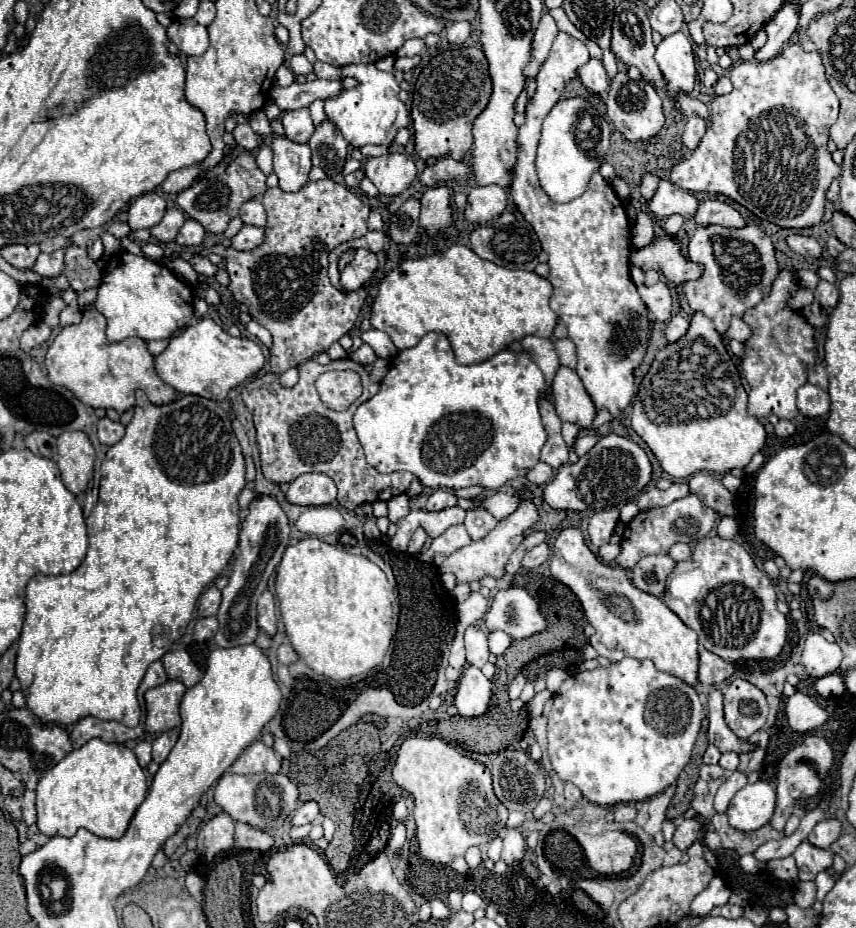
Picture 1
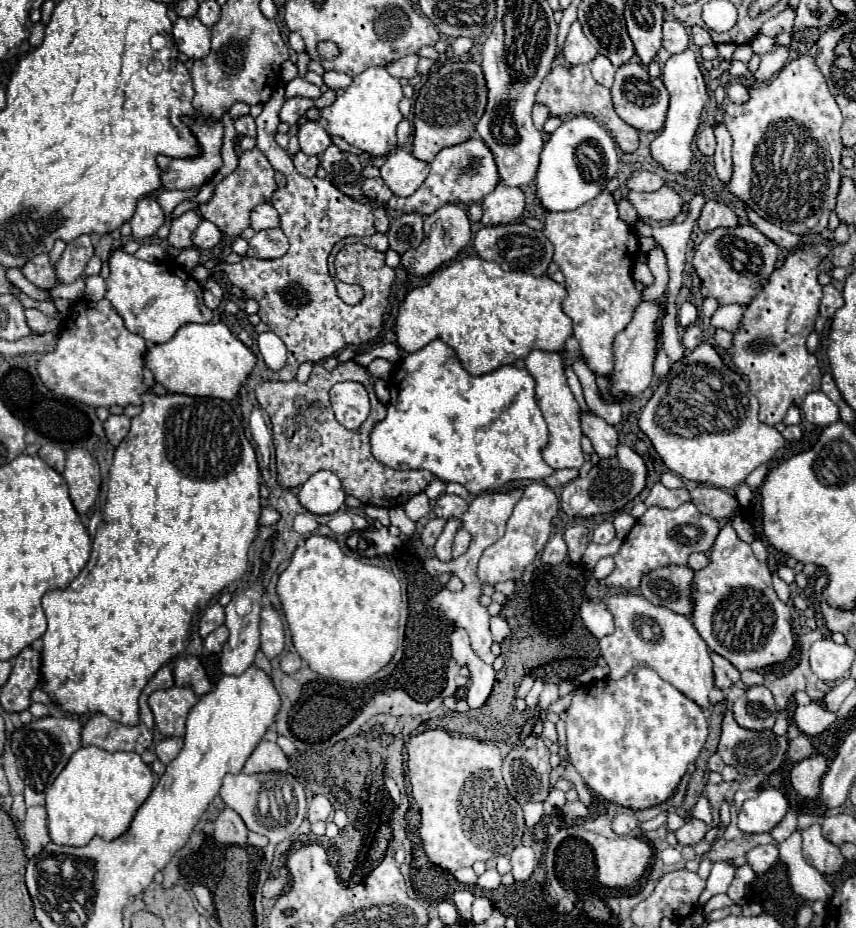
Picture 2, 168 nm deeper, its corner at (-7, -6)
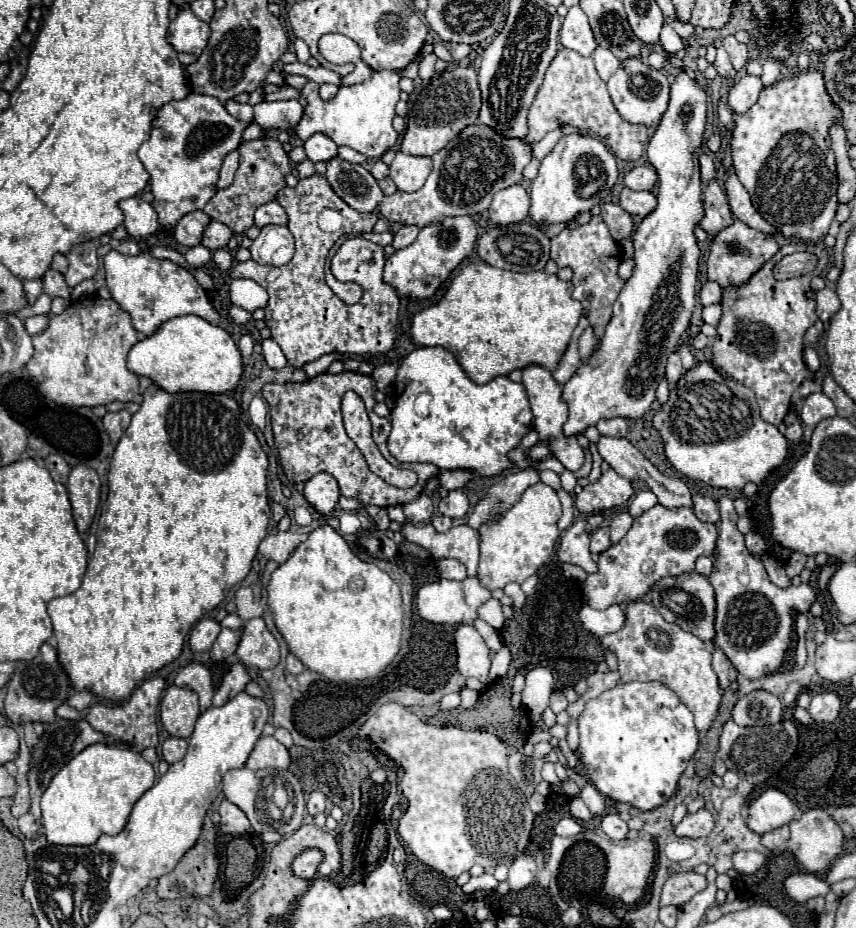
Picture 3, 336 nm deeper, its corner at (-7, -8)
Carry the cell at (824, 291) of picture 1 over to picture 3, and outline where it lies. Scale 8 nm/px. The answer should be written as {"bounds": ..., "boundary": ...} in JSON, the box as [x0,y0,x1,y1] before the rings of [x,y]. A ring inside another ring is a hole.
{"bounds":[816,286,840,324],"boundary":[[[826,286],[824,290],[816,292],[816,314],[824,324],[838,312],[838,308],[840,308],[840,300],[832,288]]]}

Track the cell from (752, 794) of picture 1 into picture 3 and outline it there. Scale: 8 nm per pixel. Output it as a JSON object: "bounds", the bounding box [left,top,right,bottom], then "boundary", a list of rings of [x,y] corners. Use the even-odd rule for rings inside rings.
{"bounds":[748,790,794,834],"boundary":[[[764,790],[752,804],[748,816],[748,828],[756,834],[772,832],[794,818],[794,802],[780,790]]]}

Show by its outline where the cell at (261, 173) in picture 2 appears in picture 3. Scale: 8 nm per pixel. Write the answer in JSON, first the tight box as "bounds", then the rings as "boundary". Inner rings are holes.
{"bounds":[204,138,290,234],"boundary":[[[260,138],[242,142],[240,148],[240,166],[234,174],[234,184],[226,190],[218,190],[210,202],[204,206],[204,212],[222,224],[226,224],[234,234],[244,234],[254,224],[254,212],[258,206],[276,198],[278,190],[286,186],[286,172],[290,174],[290,158],[284,152],[282,144],[276,138]]]}

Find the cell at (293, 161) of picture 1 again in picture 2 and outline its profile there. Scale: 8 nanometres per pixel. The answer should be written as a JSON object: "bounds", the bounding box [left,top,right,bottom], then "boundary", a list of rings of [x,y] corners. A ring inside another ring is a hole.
{"bounds":[292,152,320,176],"boundary":[[[304,152],[294,154],[292,160],[294,160],[296,172],[302,174],[302,176],[314,176],[314,174],[316,174],[316,168],[318,168],[318,164],[320,164],[318,156],[306,156]]]}

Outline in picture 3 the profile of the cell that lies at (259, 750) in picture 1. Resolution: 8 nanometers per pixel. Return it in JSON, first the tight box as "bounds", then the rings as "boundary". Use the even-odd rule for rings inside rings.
{"bounds":[246,736,290,770],"boundary":[[[260,736],[246,766],[252,770],[260,768],[288,768],[290,754],[284,744],[280,744],[274,736]]]}

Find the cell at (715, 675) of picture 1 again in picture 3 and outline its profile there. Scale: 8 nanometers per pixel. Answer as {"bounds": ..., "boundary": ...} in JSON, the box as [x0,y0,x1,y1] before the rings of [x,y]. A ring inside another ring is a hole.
{"bounds":[712,648,738,688],"boundary":[[[720,648],[714,650],[712,668],[714,668],[714,672],[718,674],[718,680],[720,680],[720,686],[722,686],[722,688],[728,688],[730,682],[736,680],[736,676],[738,676],[738,674],[736,674],[736,668],[732,666],[732,662],[726,658],[726,654],[724,654]]]}

